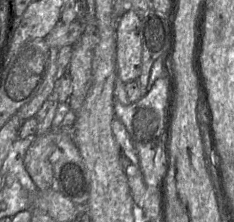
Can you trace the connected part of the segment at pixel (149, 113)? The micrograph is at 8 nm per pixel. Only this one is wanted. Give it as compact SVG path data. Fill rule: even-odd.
M162 76L158 78L151 89L140 100L127 105L114 99L114 113L127 128L136 149L140 169L145 183L159 189L160 179L164 172L164 108L167 97L167 83Z

